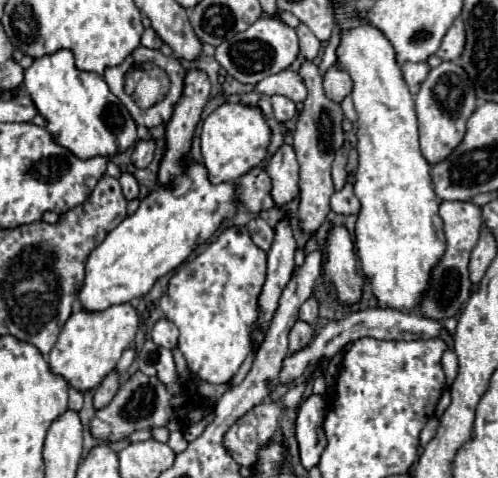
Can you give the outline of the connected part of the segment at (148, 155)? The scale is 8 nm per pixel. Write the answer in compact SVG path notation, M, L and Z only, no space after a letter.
M140 140L132 152L132 164L136 168L146 168L152 162L152 154L154 154L154 142L152 140L146 140L146 142Z

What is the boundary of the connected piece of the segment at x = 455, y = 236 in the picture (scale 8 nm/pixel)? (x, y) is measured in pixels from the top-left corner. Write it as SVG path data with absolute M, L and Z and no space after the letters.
M442 202L440 204L440 218L444 222L444 234L446 234L446 252L440 258L440 262L434 266L430 274L430 284L418 304L418 314L430 320L444 320L444 318L454 318L462 312L466 300L470 298L472 292L472 282L470 282L470 272L468 272L468 262L470 262L470 252L478 240L478 232L482 228L482 216L480 208L474 206L472 202Z

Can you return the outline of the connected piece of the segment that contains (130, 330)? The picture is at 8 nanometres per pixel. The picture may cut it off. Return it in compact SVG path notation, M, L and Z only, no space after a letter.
M132 304L110 306L108 310L98 314L90 314L82 308L76 308L62 326L58 342L50 350L48 356L50 370L52 374L62 376L70 388L82 394L94 390L104 380L104 376L116 368L124 348L128 348L134 342L136 330L138 330L138 314L132 308Z

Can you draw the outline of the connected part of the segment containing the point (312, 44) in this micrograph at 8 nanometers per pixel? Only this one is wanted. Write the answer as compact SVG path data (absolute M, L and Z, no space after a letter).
M300 22L298 28L296 28L296 34L298 34L298 40L300 40L300 54L298 54L298 60L294 62L292 70L298 70L298 66L300 66L302 60L316 58L318 56L318 48L320 48L318 38L312 34L312 30L306 24Z

